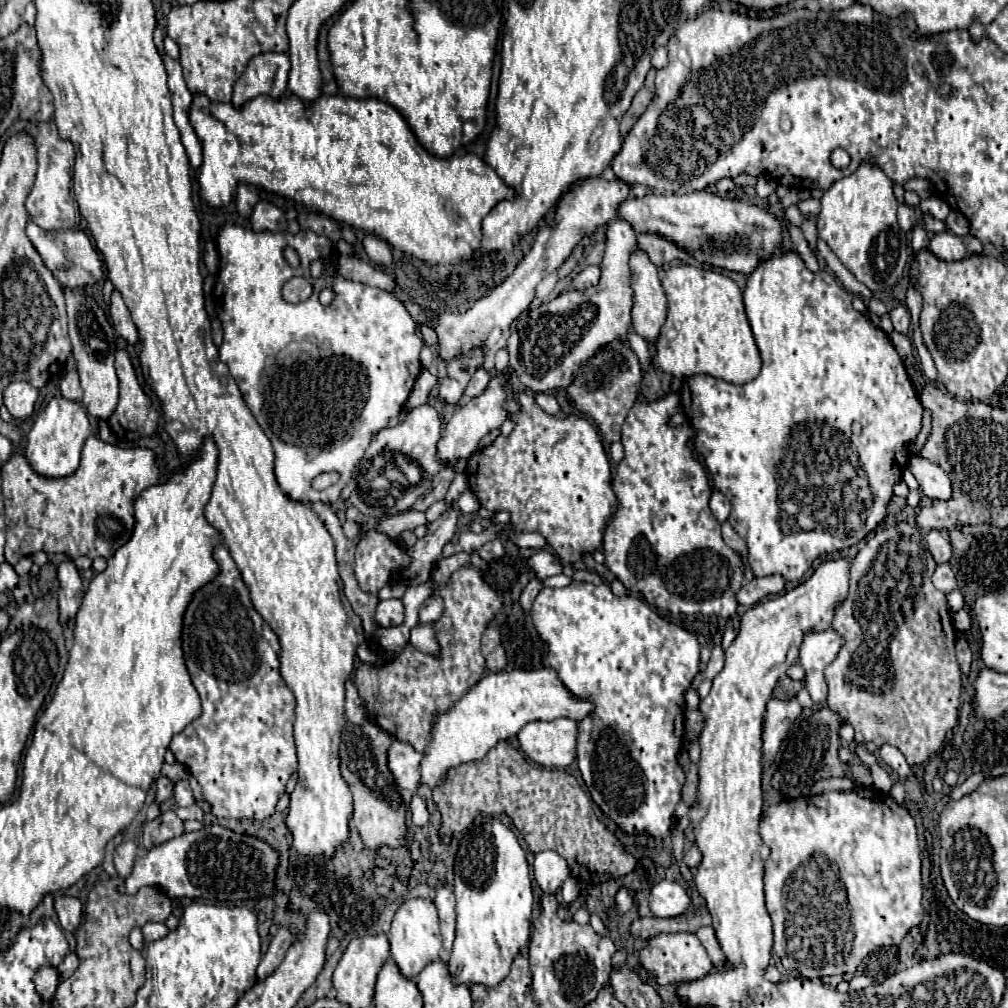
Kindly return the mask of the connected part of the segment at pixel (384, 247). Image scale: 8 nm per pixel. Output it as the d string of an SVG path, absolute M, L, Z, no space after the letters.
M366 235L363 240L363 247L372 264L390 265L395 263L392 250L387 242L374 236Z

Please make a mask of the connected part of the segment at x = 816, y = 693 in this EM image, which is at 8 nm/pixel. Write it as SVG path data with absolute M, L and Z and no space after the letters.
M833 629L823 633L809 633L801 643L801 665L807 673L805 685L811 699L819 705L827 705L827 683L823 679L823 669L837 657L843 647L843 637Z

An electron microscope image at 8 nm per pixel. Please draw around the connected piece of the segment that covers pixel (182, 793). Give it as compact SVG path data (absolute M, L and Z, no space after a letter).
M181 779L181 781L175 783L175 791L173 791L173 795L175 795L177 805L181 805L181 807L187 807L187 805L193 805L193 803L195 803L187 779Z

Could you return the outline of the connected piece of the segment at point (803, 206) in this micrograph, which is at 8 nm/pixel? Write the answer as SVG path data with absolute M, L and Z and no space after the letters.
M805 199L805 201L799 203L799 211L801 211L803 215L813 215L813 217L817 217L817 215L819 215L819 209L821 209L819 199Z

